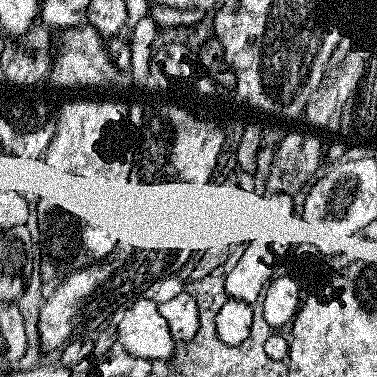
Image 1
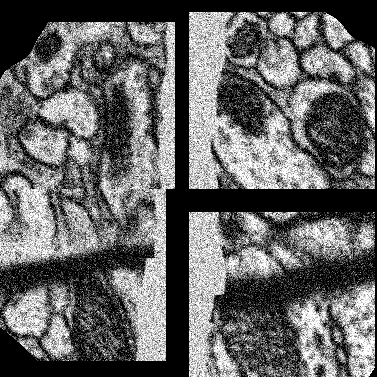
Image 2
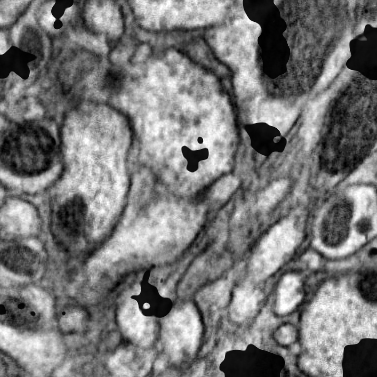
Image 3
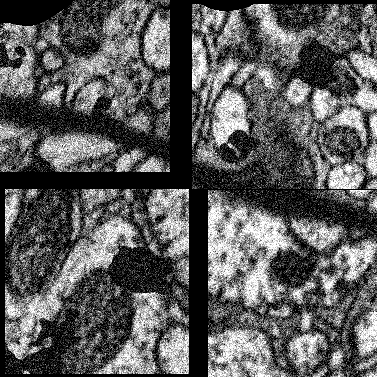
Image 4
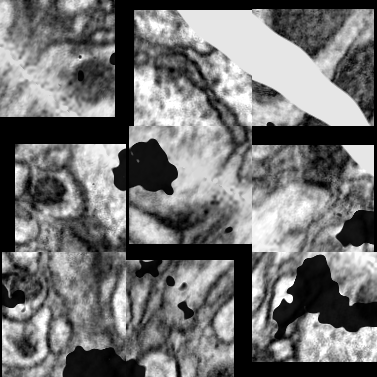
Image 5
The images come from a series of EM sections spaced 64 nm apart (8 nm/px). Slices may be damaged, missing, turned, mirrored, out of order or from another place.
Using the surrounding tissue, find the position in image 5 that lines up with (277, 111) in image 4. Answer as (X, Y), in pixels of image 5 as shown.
(85, 320)

